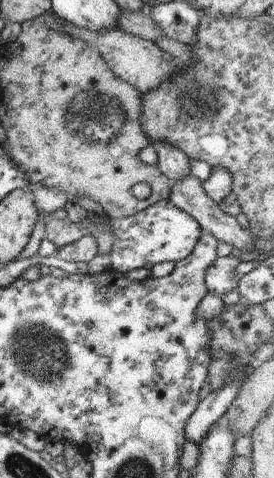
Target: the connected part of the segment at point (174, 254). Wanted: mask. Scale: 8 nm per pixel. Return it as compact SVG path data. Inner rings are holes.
M159 199L147 208L120 219L103 217L105 224L113 232L112 246L109 252L110 268L124 275L133 268L141 268L147 262L177 262L185 258L199 240L201 230L198 222L186 212L179 210L169 200Z

